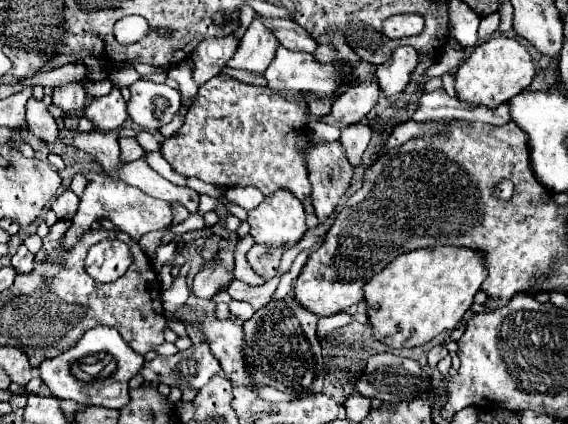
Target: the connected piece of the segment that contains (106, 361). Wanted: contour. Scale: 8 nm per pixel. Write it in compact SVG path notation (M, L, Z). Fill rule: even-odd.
M110 326L90 328L74 348L68 348L56 358L50 358L40 364L38 374L42 382L50 388L52 396L58 400L74 400L78 404L88 406L104 406L104 408L124 408L130 402L128 380L136 376L144 368L144 356L136 354L122 336ZM96 344L104 344L100 350ZM120 382L120 396L110 396L110 388Z

